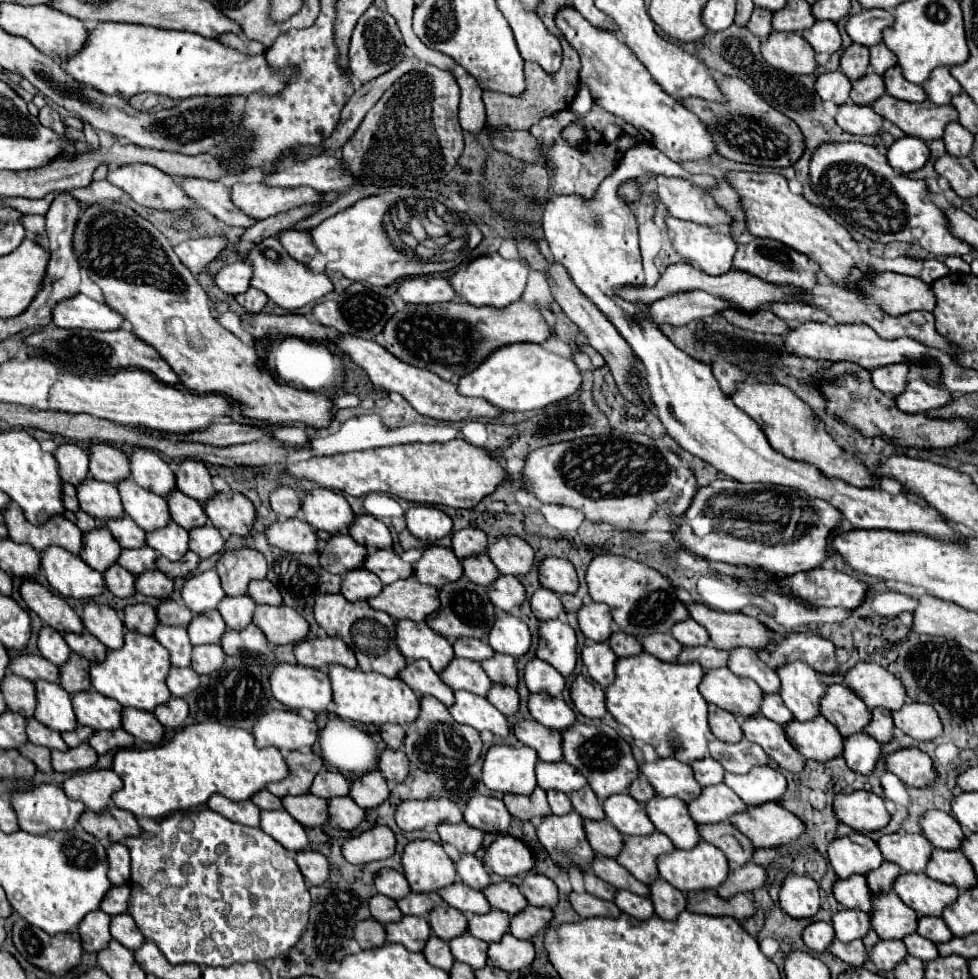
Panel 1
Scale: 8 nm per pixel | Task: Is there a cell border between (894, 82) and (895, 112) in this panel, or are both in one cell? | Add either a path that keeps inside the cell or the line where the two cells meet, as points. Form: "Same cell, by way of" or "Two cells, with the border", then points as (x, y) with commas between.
Two cells, with the border (887, 94), (891, 95), (891, 97), (894, 97), (895, 99), (901, 99), (901, 101), (906, 102), (922, 103), (923, 101), (928, 100)

